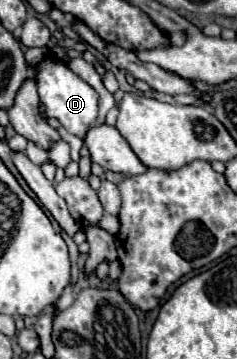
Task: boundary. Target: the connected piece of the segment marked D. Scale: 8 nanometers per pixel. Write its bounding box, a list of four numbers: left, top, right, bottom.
[35,57,97,137]

